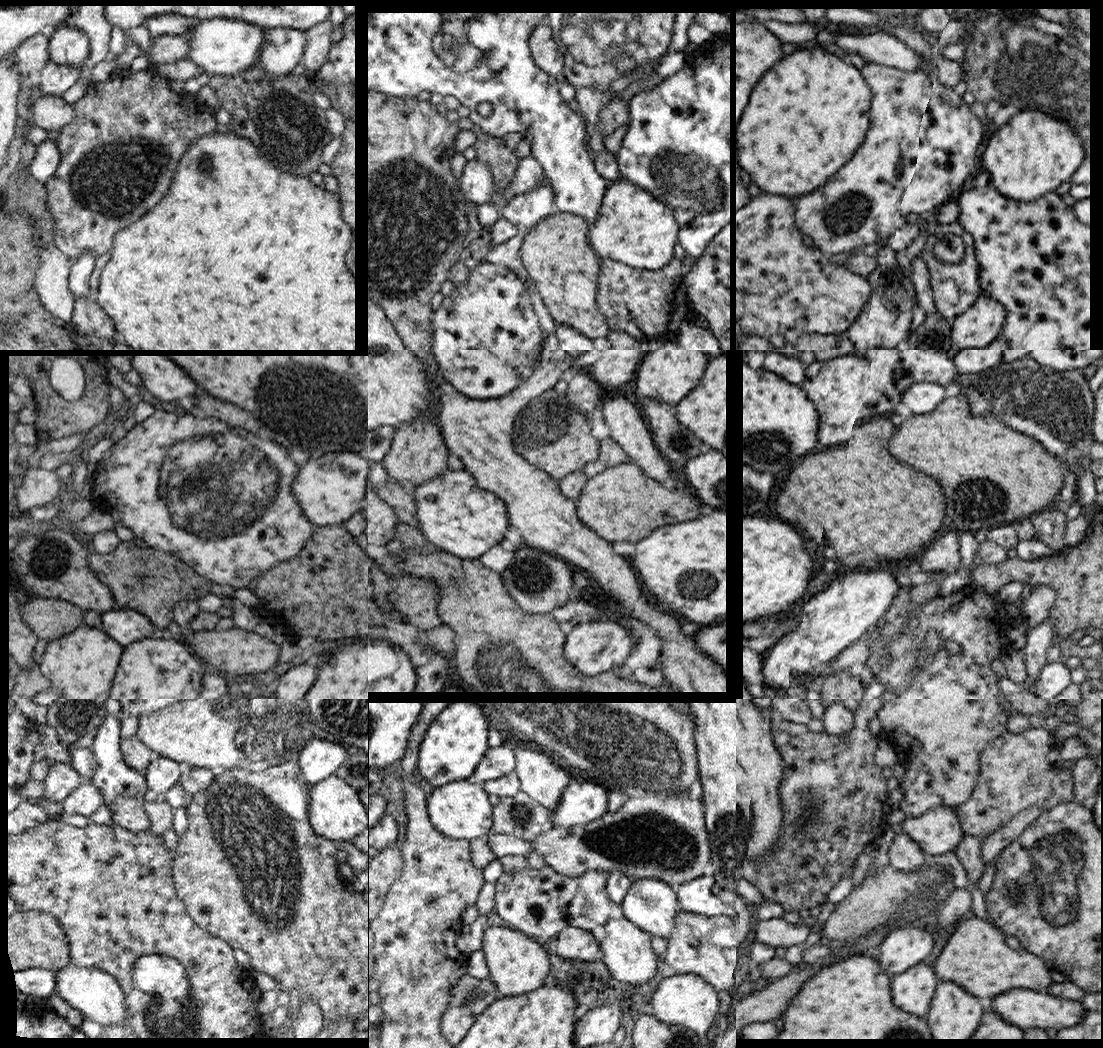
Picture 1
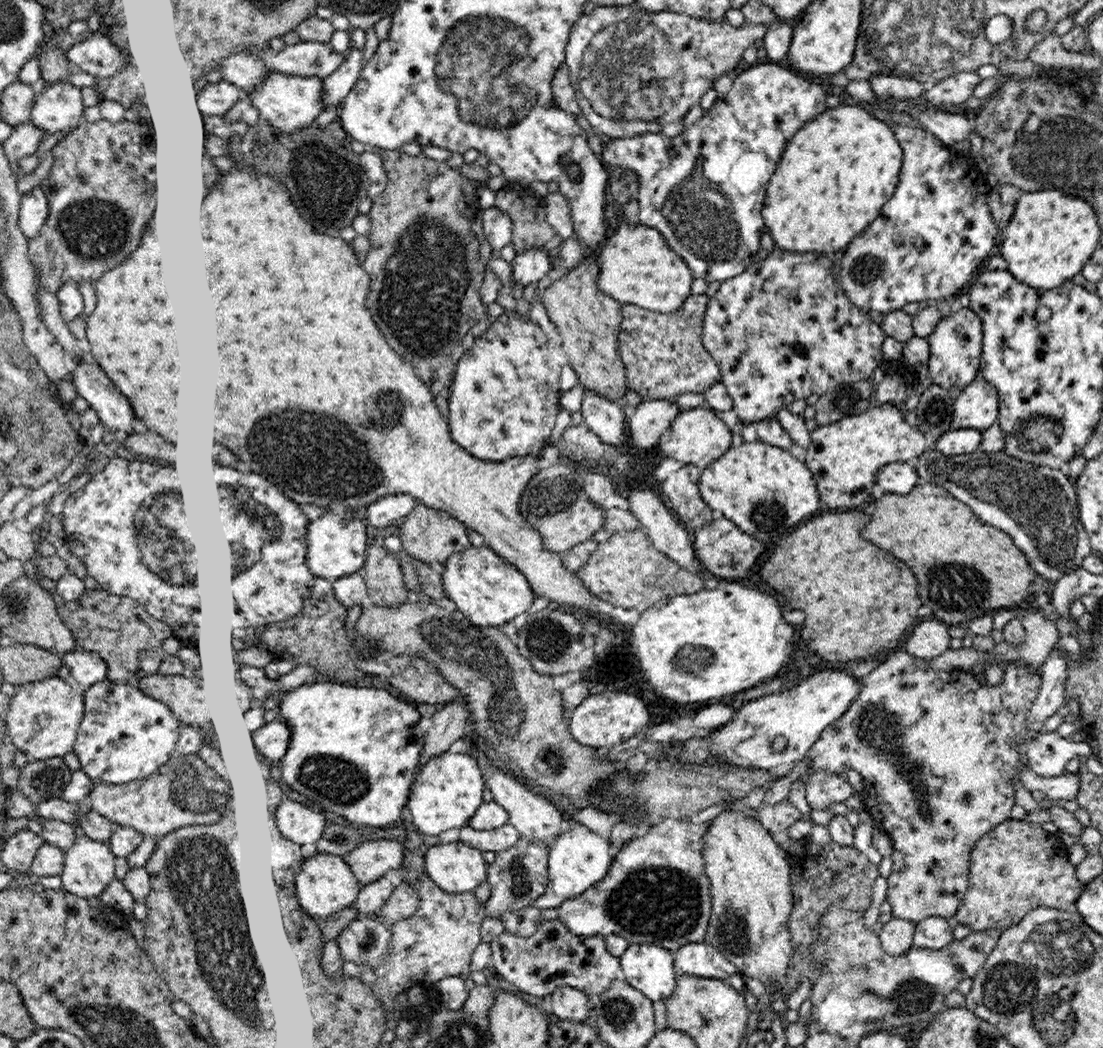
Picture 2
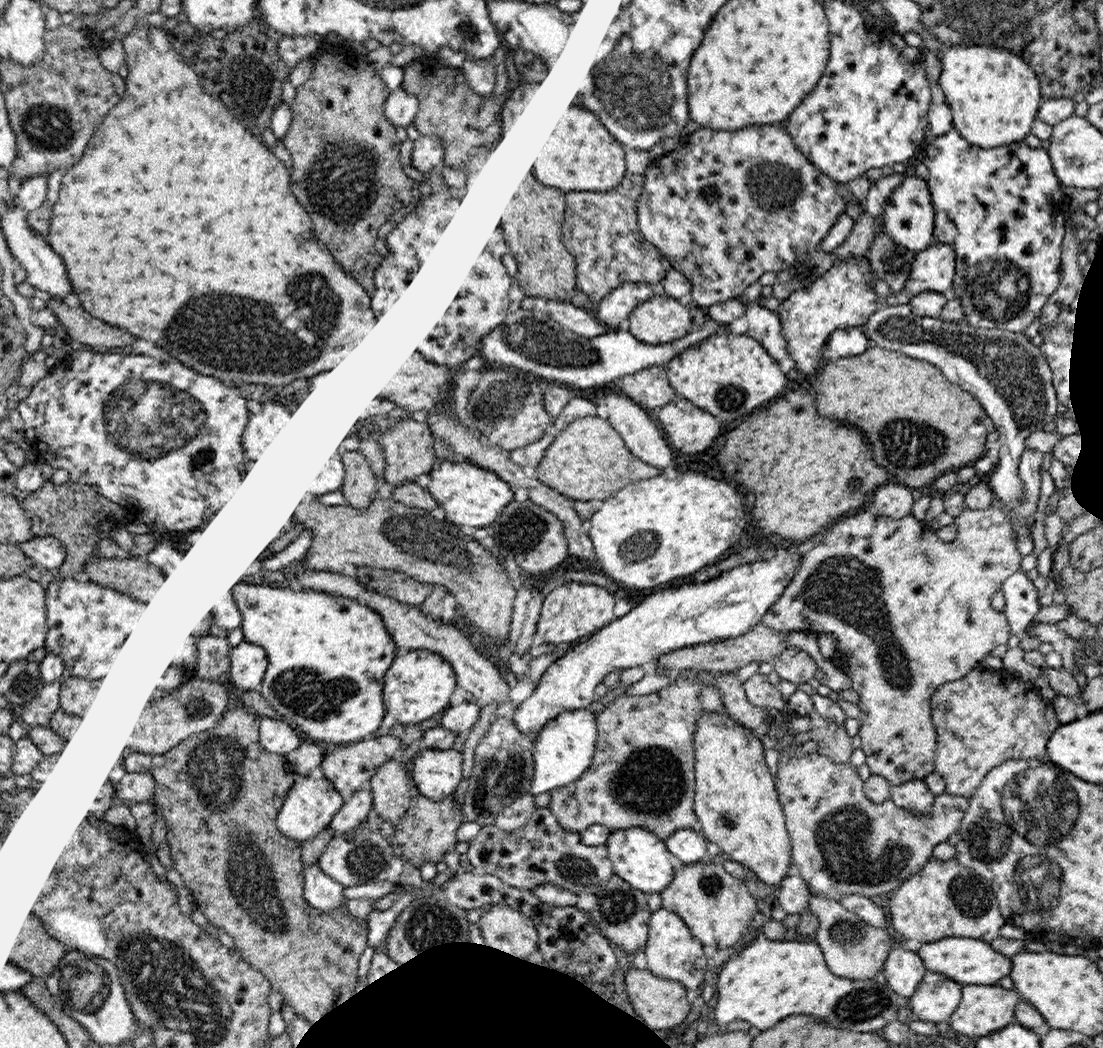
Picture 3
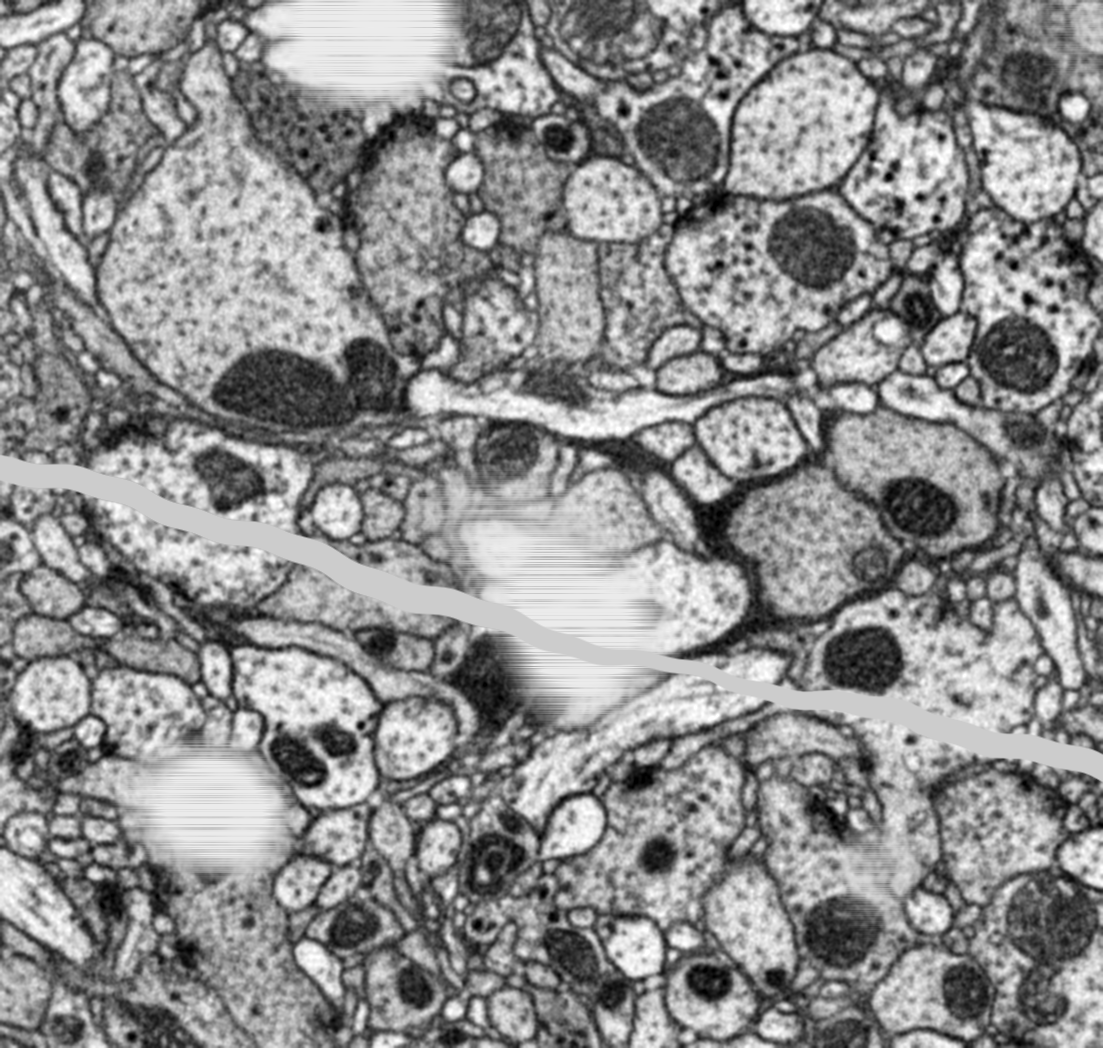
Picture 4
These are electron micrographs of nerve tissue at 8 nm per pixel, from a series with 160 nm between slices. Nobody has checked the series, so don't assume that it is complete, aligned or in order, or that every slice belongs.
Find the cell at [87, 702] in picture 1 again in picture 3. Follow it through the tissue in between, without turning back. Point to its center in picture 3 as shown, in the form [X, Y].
[22, 683]

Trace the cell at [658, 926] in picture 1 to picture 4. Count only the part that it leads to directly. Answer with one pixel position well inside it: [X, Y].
[634, 943]

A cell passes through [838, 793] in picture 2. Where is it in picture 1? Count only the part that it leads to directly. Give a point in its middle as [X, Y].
[841, 692]

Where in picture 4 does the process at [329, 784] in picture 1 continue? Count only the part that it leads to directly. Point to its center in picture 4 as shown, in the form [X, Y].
[297, 887]

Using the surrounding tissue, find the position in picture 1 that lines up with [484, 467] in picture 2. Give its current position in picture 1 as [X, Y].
[470, 405]

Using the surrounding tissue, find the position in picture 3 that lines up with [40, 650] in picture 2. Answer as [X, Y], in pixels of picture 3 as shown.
[1, 542]

